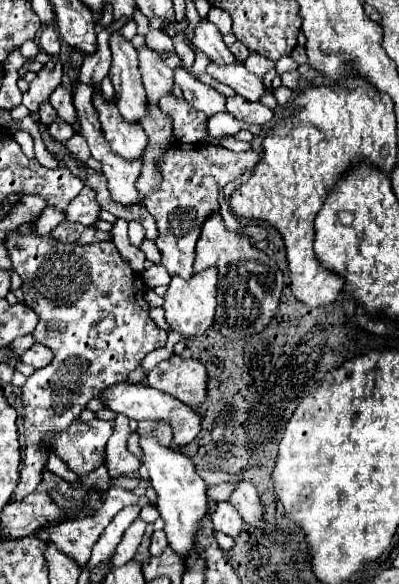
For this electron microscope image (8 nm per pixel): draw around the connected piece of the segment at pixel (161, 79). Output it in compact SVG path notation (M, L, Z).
M139 49L139 65L143 73L143 85L147 91L149 103L157 105L161 97L171 95L173 91L173 71L159 59L151 49Z

